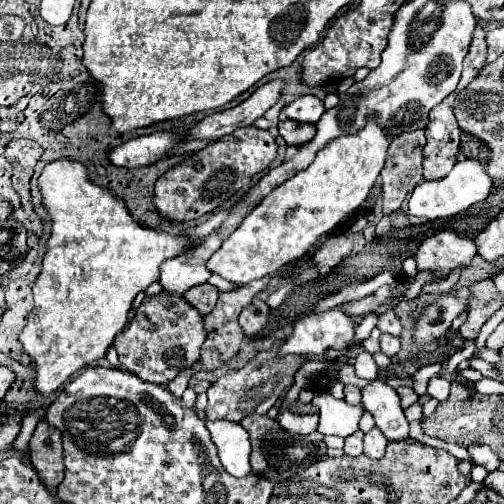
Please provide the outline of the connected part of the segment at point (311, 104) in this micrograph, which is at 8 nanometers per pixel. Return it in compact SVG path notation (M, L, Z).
M302 95L296 101L282 107L282 119L294 119L300 123L316 123L324 113L324 103L316 95Z

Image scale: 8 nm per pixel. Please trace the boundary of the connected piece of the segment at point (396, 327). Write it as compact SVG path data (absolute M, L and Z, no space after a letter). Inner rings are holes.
M386 311L386 313L382 313L380 317L378 317L378 329L382 331L382 333L388 333L388 335L400 335L400 331L402 331L402 325L400 325L400 319L394 315L394 311Z

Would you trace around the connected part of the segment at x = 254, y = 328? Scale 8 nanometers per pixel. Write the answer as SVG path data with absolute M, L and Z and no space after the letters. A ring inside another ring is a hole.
M254 299L242 313L240 313L240 327L244 329L246 337L256 337L264 331L268 323L268 305L262 299Z

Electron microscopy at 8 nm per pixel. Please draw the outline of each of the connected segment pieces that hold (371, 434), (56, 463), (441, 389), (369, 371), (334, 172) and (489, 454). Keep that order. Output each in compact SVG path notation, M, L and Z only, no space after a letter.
M378 427L370 429L364 435L364 455L368 455L370 459L380 459L386 451L386 445L388 445L388 439L384 437L384 433Z
M44 419L36 425L36 431L30 439L30 461L44 487L50 493L54 493L64 477L62 435L58 429L50 427Z
M434 375L430 379L430 383L428 383L428 393L438 393L436 399L440 399L440 401L442 401L442 395L440 393L448 393L448 389L450 389L450 381L446 381L440 375Z
M362 351L362 353L354 359L354 367L356 367L356 375L362 377L362 379L372 381L372 379L376 379L376 375L378 375L378 365L374 363L374 359L372 359L372 355L370 355L368 351Z
M376 115L368 117L358 133L336 137L324 145L306 169L274 187L264 201L242 219L242 223L222 241L222 249L208 259L206 267L230 283L248 285L250 281L272 275L282 265L304 257L322 235L334 231L348 213L364 203L384 167L388 145L390 137Z
M468 445L466 449L468 449L474 465L482 465L482 467L486 467L488 471L498 469L500 459L496 457L496 453L494 453L488 445Z

